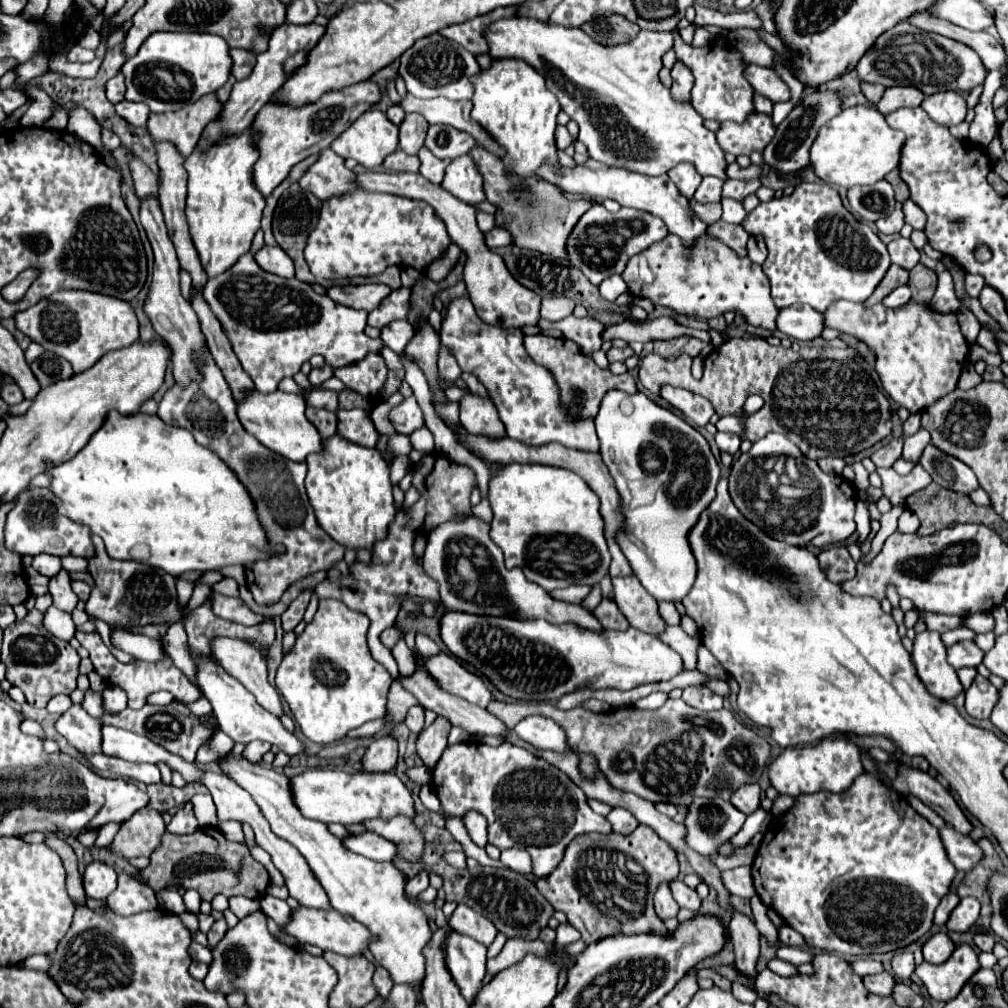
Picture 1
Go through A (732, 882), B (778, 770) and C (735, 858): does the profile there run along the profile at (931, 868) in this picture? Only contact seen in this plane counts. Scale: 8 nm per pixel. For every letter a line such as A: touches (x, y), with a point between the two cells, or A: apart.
A: touches (752, 881)
B: touches (831, 791)
C: touches (755, 855)

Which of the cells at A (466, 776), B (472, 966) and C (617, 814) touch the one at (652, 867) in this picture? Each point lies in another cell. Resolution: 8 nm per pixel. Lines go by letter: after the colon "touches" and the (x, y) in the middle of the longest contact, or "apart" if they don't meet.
A: touches (568, 844)
B: apart
C: touches (626, 834)

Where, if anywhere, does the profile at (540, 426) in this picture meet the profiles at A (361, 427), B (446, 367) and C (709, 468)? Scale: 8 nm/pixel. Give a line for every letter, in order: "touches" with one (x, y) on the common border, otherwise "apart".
A: apart
B: touches (453, 356)
C: touches (596, 435)

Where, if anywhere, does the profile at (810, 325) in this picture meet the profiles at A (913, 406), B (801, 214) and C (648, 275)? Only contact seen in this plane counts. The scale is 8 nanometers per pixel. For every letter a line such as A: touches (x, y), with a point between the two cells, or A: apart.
A: touches (824, 319)
B: touches (805, 304)
C: touches (776, 318)

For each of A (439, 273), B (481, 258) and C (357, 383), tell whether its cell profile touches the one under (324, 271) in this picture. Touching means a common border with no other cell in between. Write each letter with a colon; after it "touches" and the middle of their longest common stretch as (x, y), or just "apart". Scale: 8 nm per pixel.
A: touches (438, 258)
B: touches (418, 199)
C: apart

